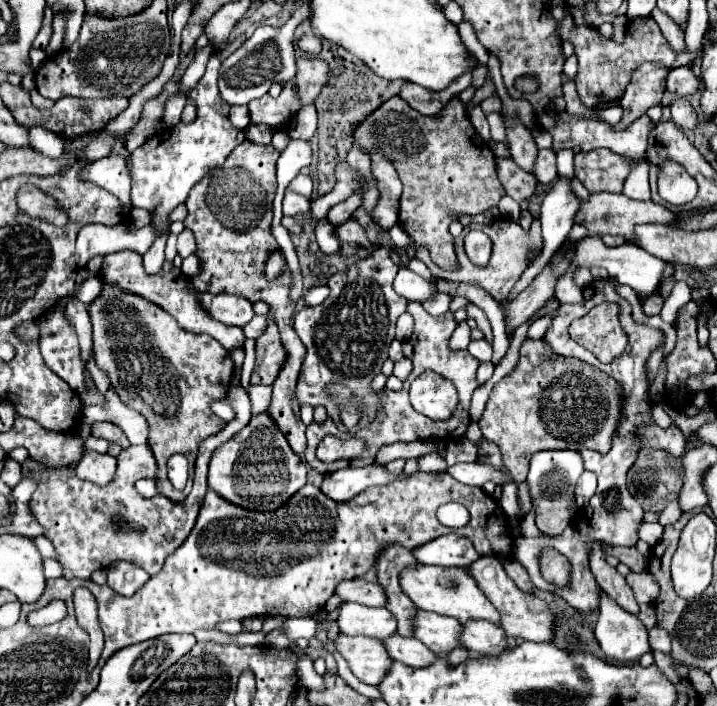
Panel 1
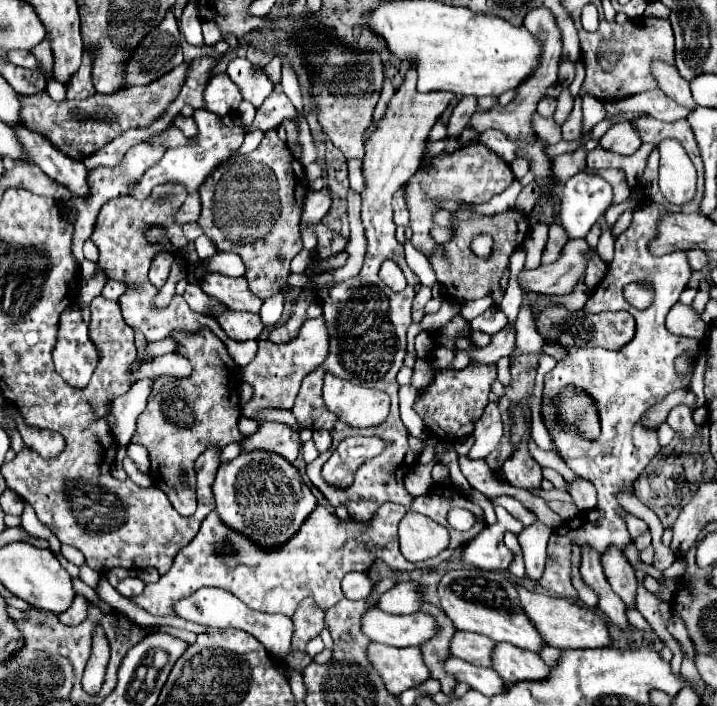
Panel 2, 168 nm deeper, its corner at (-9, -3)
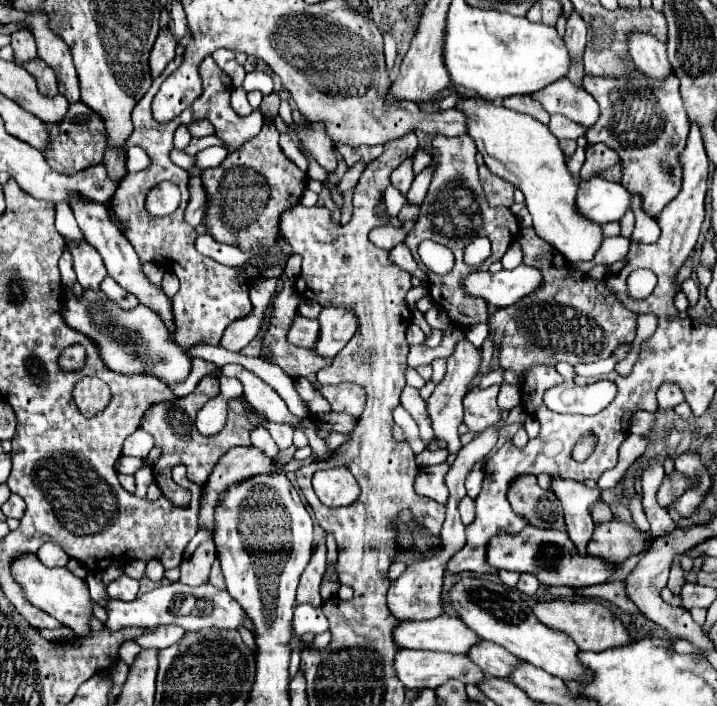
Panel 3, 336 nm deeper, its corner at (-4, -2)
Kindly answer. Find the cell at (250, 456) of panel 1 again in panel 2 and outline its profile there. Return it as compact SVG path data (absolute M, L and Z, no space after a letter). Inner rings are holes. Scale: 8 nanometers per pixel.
M245 451L223 463L213 483L213 495L223 523L251 535L263 547L289 539L317 503L299 469L273 451Z

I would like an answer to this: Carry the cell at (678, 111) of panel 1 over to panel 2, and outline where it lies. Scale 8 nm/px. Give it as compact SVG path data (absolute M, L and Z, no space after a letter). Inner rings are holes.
M657 61L657 63L653 63L653 75L655 75L657 83L659 83L659 89L667 97L671 97L673 101L677 101L679 105L683 105L683 107L687 107L691 111L697 107L697 103L693 101L691 91L689 91L689 81L683 79L675 67Z

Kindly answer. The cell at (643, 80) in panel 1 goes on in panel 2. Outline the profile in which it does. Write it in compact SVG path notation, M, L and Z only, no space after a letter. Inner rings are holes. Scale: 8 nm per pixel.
M635 121L615 123L599 141L601 141L601 147L621 155L631 155L641 145L641 137L639 137L639 131L635 129Z

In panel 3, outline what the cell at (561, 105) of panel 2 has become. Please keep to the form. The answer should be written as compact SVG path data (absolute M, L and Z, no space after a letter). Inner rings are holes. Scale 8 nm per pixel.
M462 94L456 102L456 108L466 114L466 134L476 142L476 148L484 156L488 170L524 194L538 236L554 246L568 262L594 260L604 240L602 226L576 210L580 178L570 174L566 158L558 146L558 138L550 134L548 126L526 114L480 100L474 94Z

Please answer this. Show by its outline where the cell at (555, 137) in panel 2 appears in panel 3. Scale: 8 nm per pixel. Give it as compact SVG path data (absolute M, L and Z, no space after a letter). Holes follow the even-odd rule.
M522 96L504 98L504 106L510 108L510 110L528 114L528 116L536 118L536 120L542 122L542 124L548 124L548 120L550 120L550 114L546 114L546 110L542 110L542 106L540 106L532 96L526 96L526 98L522 98Z

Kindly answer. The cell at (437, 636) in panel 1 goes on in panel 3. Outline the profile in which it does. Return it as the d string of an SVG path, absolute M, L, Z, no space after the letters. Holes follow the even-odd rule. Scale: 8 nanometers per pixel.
M482 640L482 646L478 646L478 650L470 652L468 656L476 666L482 668L486 676L494 678L510 678L514 668L520 666L520 658L510 654L506 648L486 640Z

